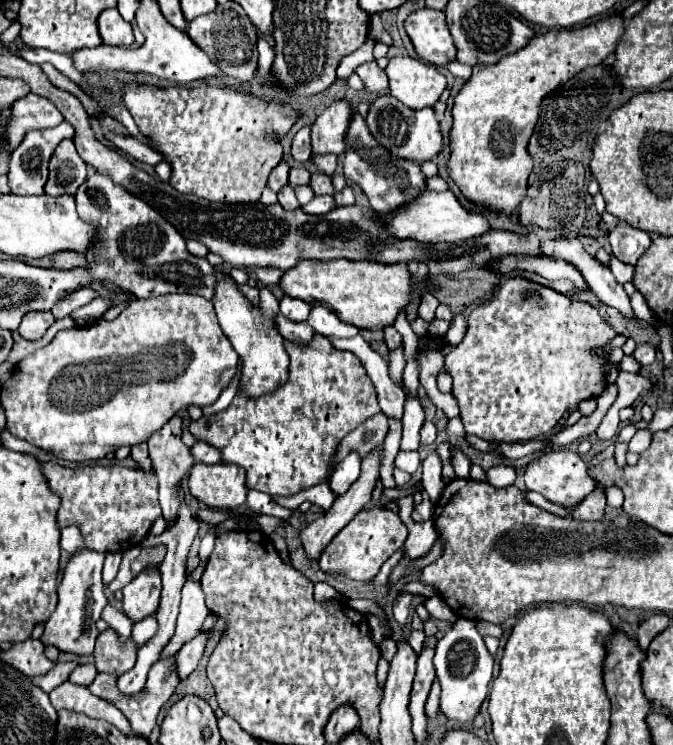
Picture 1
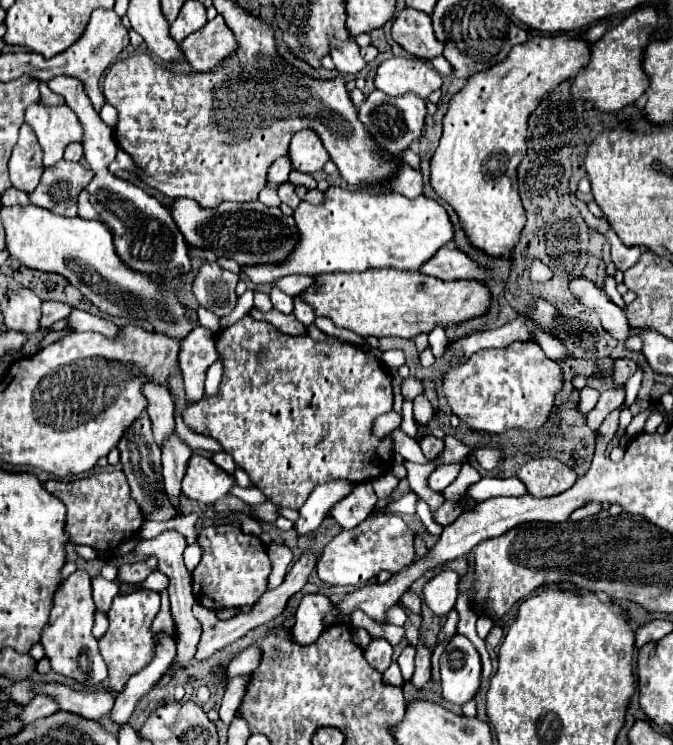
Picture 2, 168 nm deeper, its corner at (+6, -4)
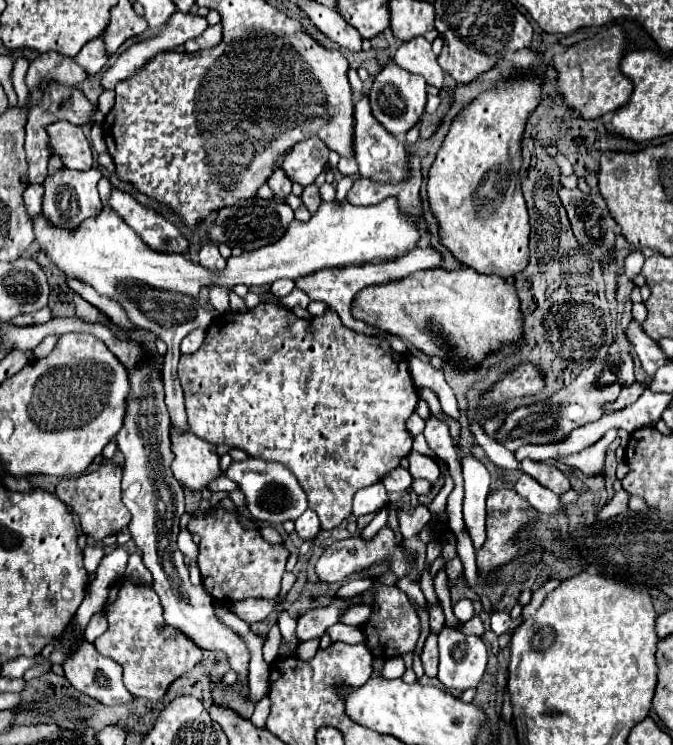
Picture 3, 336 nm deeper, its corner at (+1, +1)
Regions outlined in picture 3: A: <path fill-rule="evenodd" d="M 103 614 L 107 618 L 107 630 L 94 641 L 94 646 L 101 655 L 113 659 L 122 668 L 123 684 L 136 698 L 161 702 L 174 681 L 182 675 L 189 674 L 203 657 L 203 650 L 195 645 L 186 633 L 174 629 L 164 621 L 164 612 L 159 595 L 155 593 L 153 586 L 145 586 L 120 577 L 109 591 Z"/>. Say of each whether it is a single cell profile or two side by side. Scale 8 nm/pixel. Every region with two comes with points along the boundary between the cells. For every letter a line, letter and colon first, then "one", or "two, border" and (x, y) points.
A: one

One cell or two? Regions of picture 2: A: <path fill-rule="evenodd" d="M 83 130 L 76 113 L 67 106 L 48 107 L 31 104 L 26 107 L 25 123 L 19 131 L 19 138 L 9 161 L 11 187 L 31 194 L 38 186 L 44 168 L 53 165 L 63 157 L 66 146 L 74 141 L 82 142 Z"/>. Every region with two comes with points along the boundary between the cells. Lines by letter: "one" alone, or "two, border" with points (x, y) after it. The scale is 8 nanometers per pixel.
A: two, border (24, 123), (33, 132), (43, 151), (42, 163), (45, 166)

